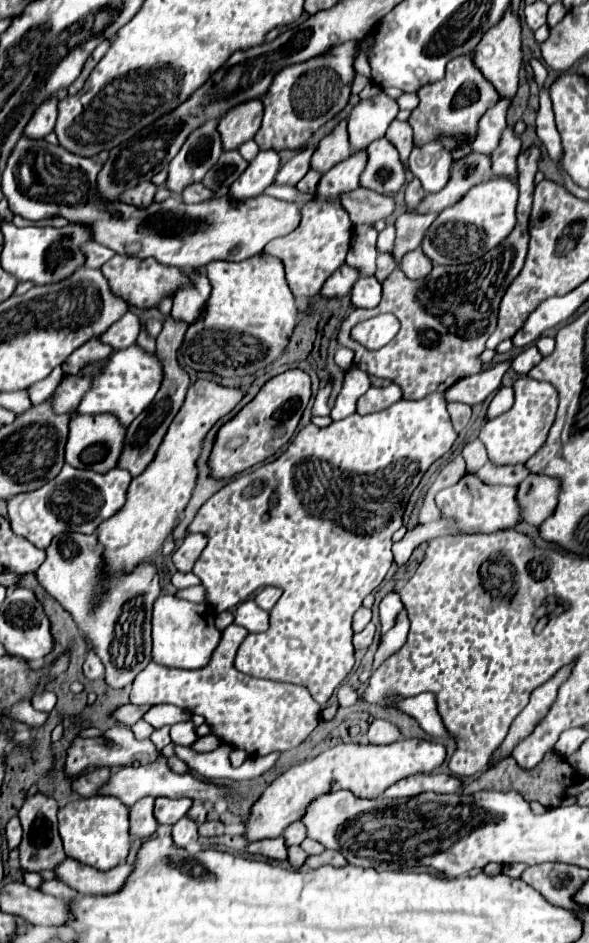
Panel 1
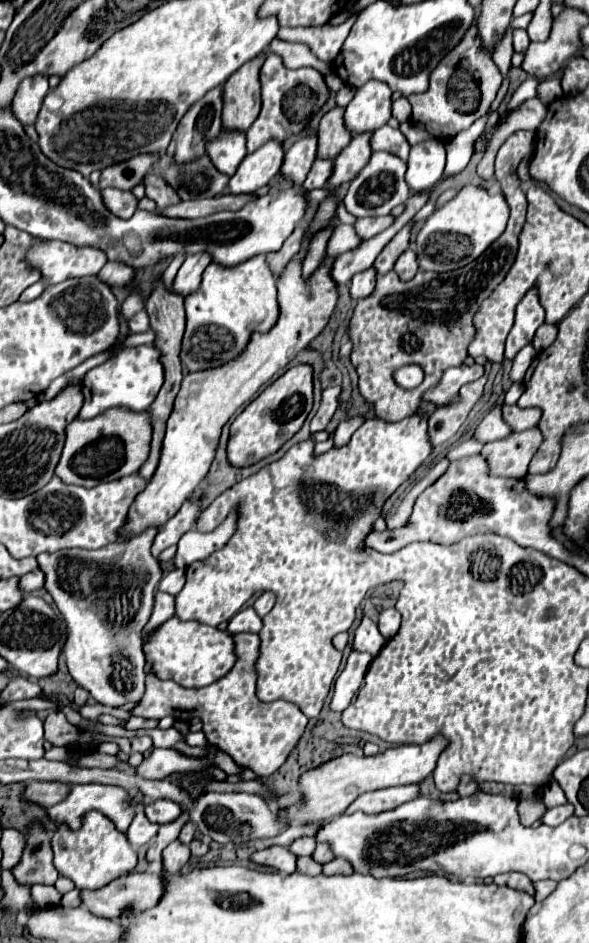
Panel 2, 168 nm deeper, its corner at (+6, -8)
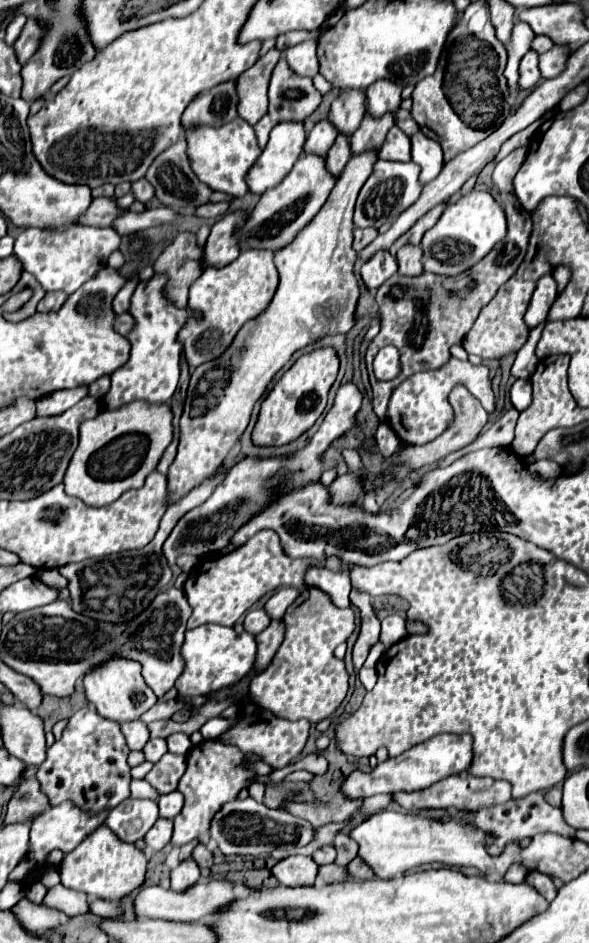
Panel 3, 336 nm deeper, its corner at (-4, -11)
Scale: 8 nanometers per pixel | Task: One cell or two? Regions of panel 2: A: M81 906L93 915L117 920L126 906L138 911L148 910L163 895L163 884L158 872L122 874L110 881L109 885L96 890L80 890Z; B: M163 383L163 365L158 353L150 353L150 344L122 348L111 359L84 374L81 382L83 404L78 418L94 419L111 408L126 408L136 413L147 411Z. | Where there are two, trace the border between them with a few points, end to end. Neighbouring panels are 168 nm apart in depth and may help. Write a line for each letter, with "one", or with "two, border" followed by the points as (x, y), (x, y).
A: one
B: one

